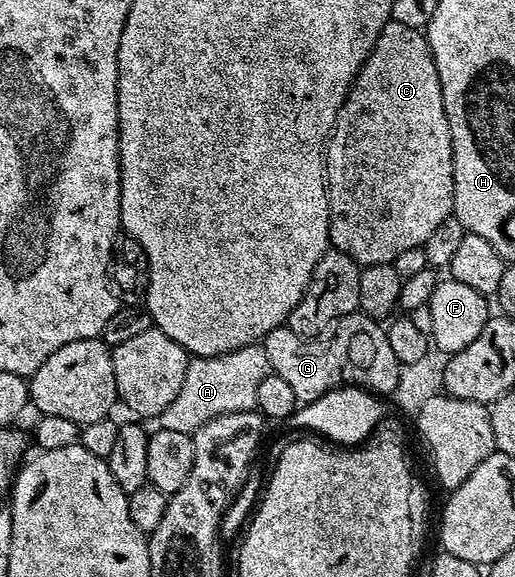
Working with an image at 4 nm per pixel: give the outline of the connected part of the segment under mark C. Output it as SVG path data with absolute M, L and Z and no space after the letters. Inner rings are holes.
M389 21L381 28L377 44L351 85L351 91L343 101L341 112L335 121L331 139L327 141L327 199L331 213L331 246L345 252L360 268L364 266L390 266L403 252L418 250L426 244L429 236L441 228L445 219L453 214L453 144L449 136L449 120L445 116L445 104L441 96L441 80L437 80L437 68L433 64L433 52L427 43L424 31L405 28L405 24Z

